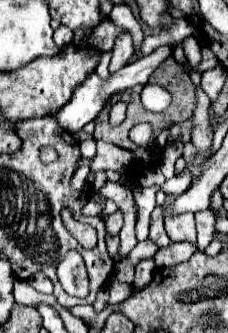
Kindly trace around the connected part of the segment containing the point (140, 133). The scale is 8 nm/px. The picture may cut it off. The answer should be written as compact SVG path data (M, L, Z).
M139 124L131 129L131 140L138 146L147 146L153 136L153 128L150 124Z

